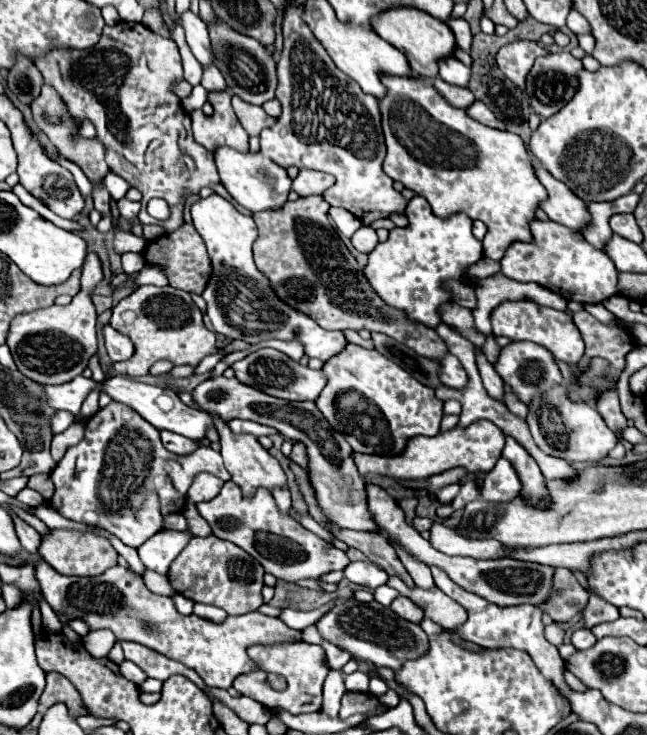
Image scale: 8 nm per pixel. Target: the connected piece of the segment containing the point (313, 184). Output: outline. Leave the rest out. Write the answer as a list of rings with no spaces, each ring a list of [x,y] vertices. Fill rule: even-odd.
[[[300,170],[296,180],[292,182],[292,190],[298,192],[300,196],[312,196],[312,194],[322,194],[326,188],[334,184],[334,176],[316,172],[316,170]]]

